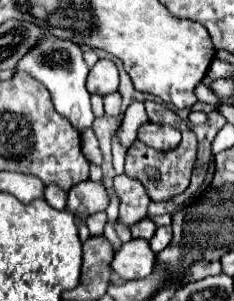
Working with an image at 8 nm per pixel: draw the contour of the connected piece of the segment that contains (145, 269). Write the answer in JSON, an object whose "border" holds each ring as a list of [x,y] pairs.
{"border":[[[133,238],[121,246],[121,250],[115,254],[115,260],[111,262],[111,266],[123,280],[145,278],[153,272],[155,252],[149,248],[147,240]]]}

